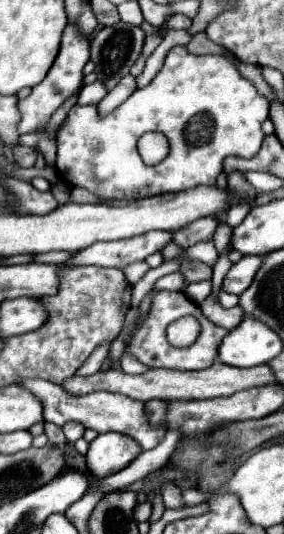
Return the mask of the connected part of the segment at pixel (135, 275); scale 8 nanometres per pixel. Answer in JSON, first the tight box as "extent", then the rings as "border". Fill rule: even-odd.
{"extent":[122,261,150,285],"border":[[[136,261],[136,263],[128,265],[128,267],[124,267],[122,271],[126,273],[128,281],[134,285],[134,283],[138,283],[138,281],[144,277],[144,273],[146,273],[148,269],[150,269],[150,267],[148,267],[148,263],[146,263],[146,261]]]}

